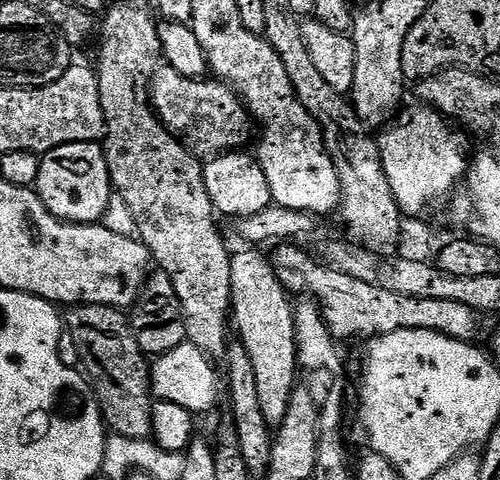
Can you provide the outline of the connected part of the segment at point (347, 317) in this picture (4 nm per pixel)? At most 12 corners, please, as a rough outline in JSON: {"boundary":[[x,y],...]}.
{"boundary":[[298,244],[273,256],[336,342],[429,329],[468,343],[481,317],[449,299],[361,283]]}

